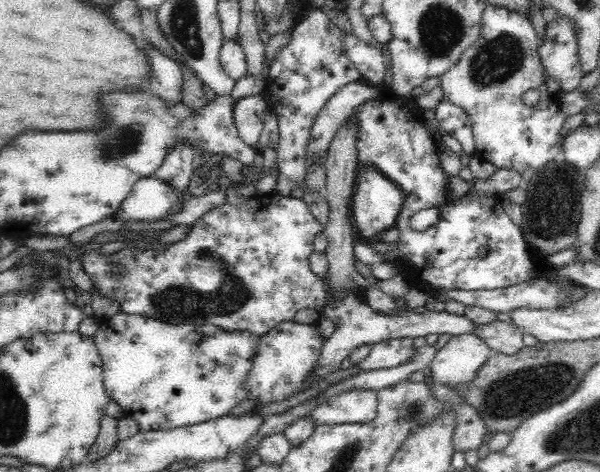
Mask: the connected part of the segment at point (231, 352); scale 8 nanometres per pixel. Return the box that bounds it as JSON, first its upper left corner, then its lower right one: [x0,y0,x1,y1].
[92,314,261,431]

